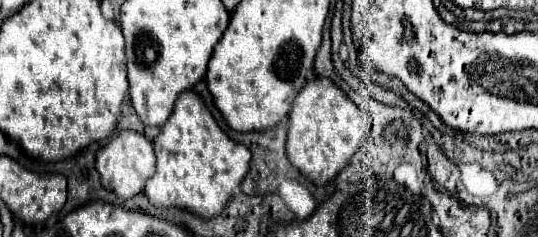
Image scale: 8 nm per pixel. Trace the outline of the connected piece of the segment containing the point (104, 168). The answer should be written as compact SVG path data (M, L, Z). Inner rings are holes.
M123 130L97 152L95 168L101 174L101 184L107 190L115 192L121 198L133 198L135 194L143 192L145 180L149 178L149 174L155 172L153 144L151 144L151 140L147 140L143 134L139 134L135 130Z

